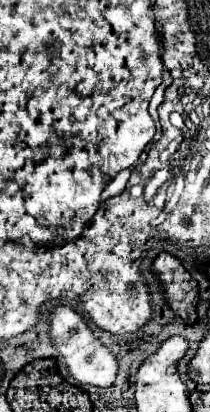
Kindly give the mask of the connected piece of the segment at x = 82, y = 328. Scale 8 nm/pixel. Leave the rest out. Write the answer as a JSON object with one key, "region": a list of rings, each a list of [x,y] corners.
{"region":[[[56,306],[52,314],[52,328],[50,328],[50,338],[60,352],[60,356],[66,360],[70,374],[80,382],[80,384],[92,384],[100,388],[108,388],[114,384],[116,374],[118,374],[118,358],[114,352],[110,352],[90,330],[90,326],[84,322],[84,318],[68,308],[68,306]]]}

